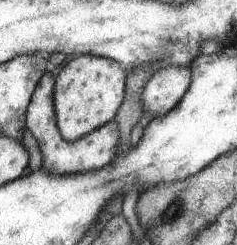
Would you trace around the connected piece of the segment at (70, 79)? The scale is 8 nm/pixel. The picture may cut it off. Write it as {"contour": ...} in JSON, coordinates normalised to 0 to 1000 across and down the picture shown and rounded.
{"contour":[[[371,220],[316,229],[245,298],[224,371],[241,514],[257,551],[283,576],[308,580],[481,494],[527,412],[536,343],[532,290],[489,245]]]}

